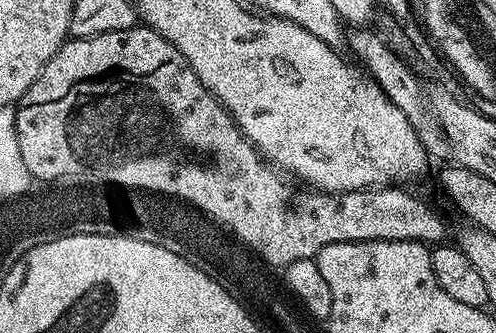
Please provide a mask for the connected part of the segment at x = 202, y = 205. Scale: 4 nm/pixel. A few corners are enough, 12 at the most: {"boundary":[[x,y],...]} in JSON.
{"boundary":[[145,25],[67,38],[24,165],[193,206],[271,268],[443,242],[405,186],[293,191]]}

